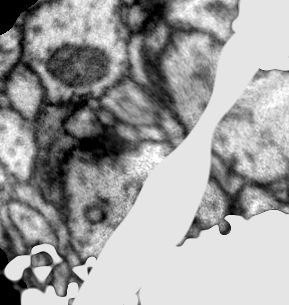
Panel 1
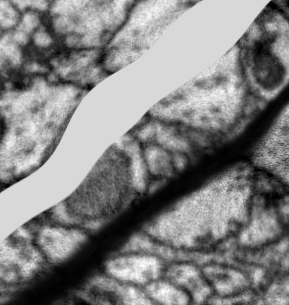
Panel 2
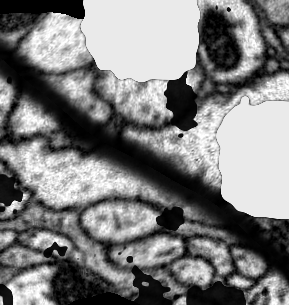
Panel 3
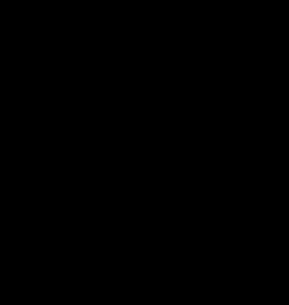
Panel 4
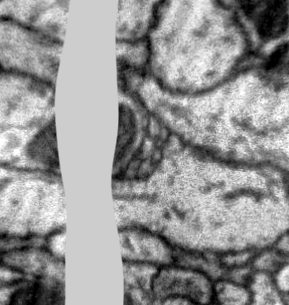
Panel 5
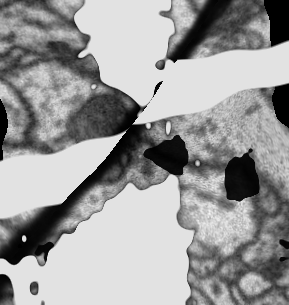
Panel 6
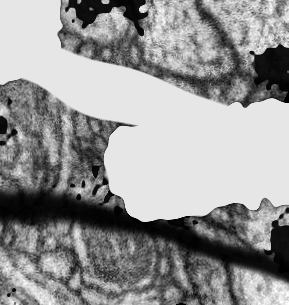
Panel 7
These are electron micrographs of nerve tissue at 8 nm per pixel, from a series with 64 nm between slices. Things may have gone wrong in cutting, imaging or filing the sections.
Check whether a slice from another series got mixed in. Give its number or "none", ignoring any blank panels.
7

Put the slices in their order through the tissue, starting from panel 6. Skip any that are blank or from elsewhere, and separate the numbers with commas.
6, 5, 3, 2, 1

